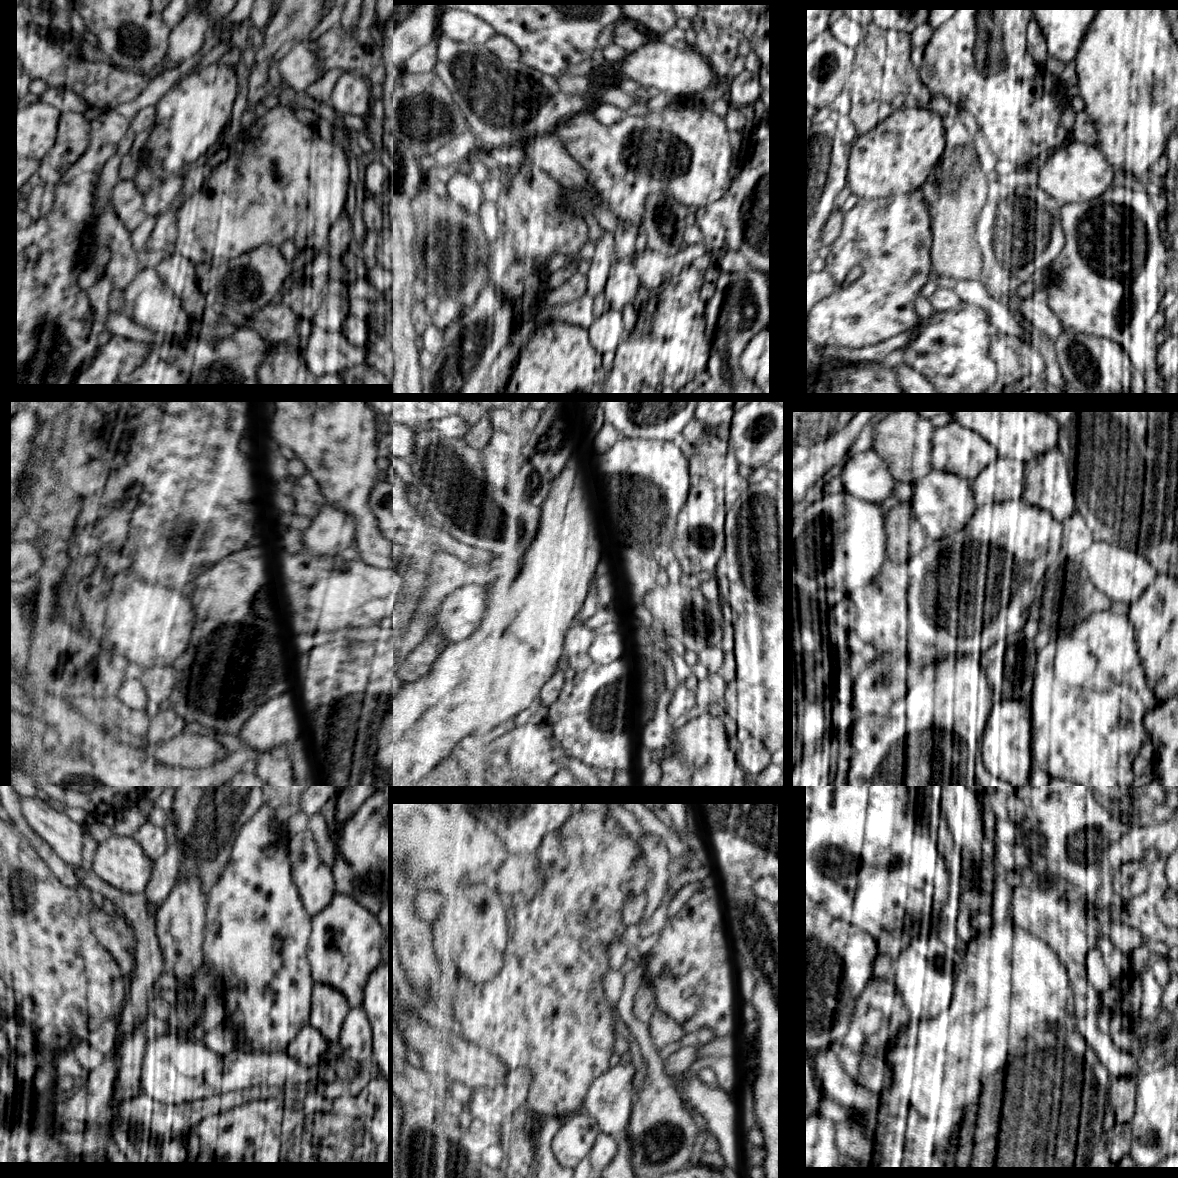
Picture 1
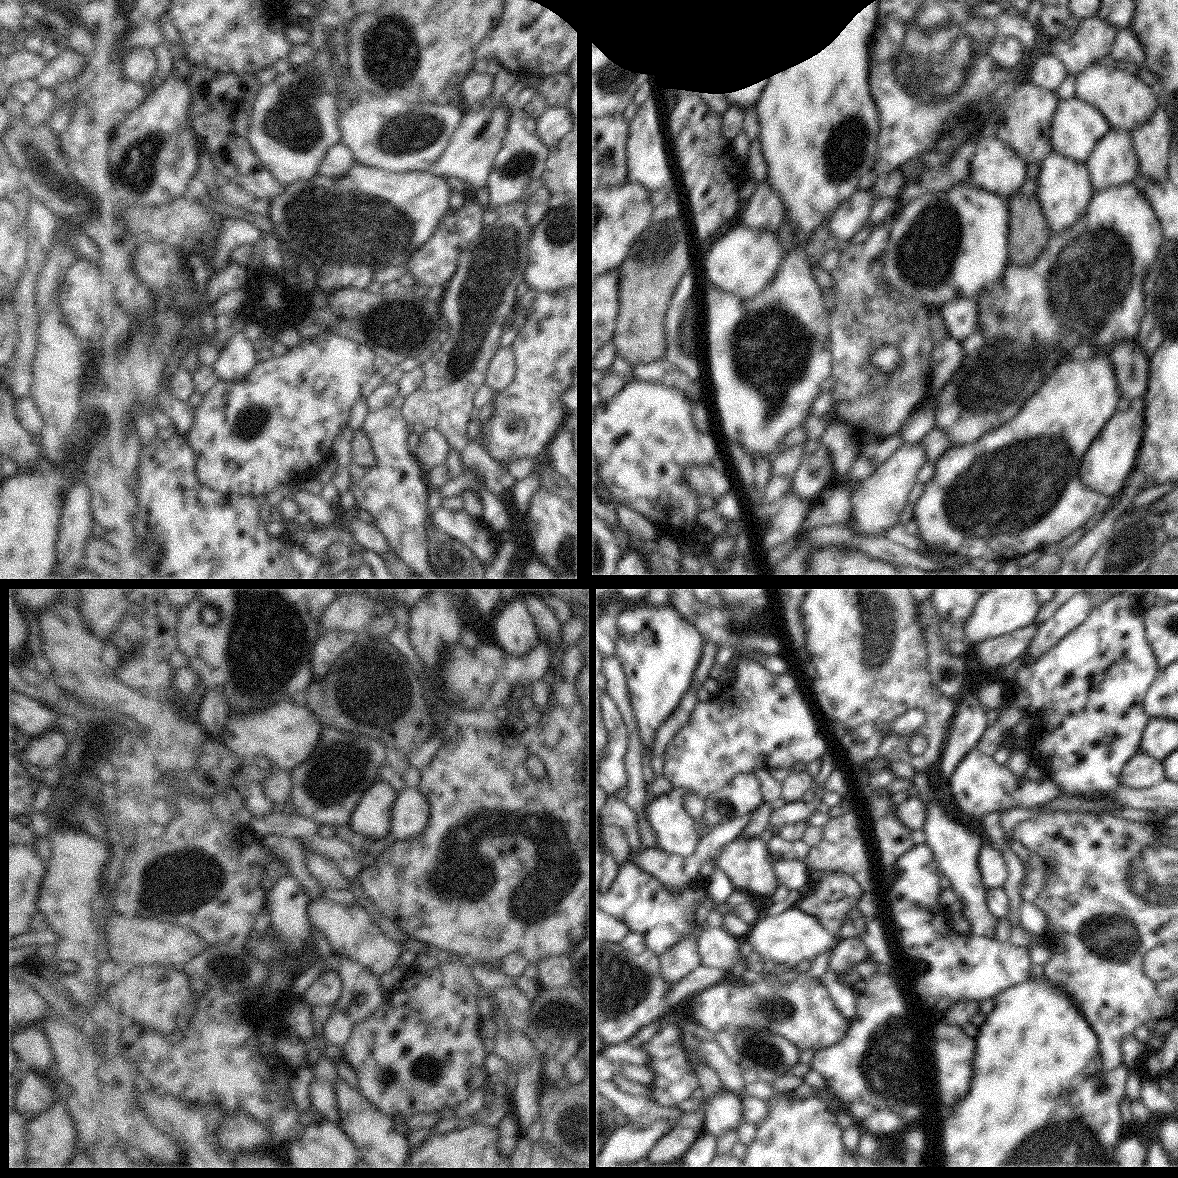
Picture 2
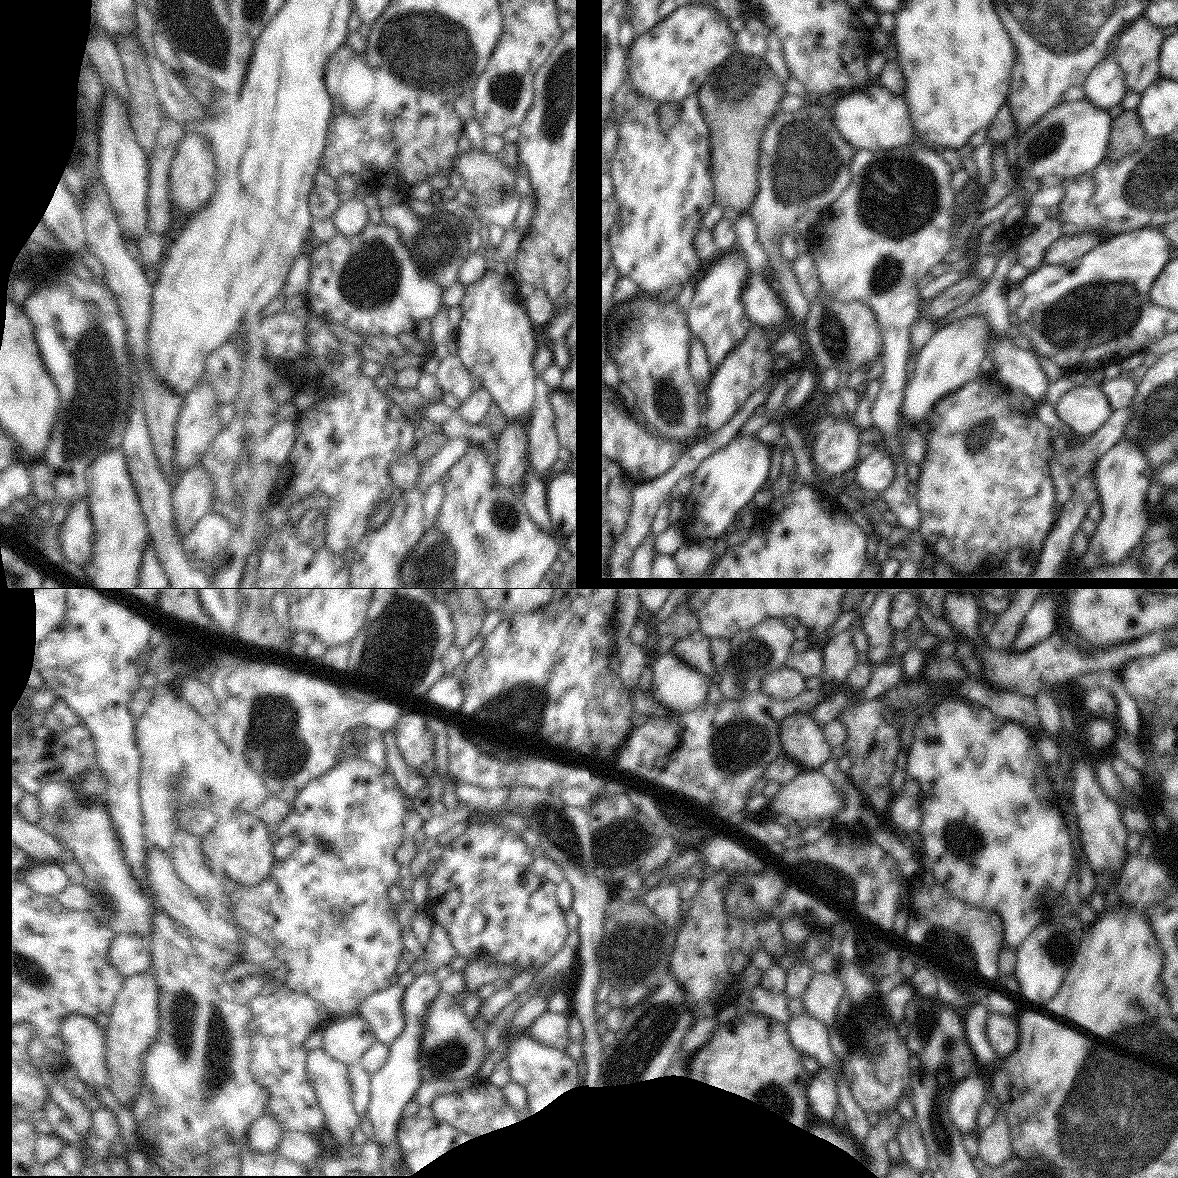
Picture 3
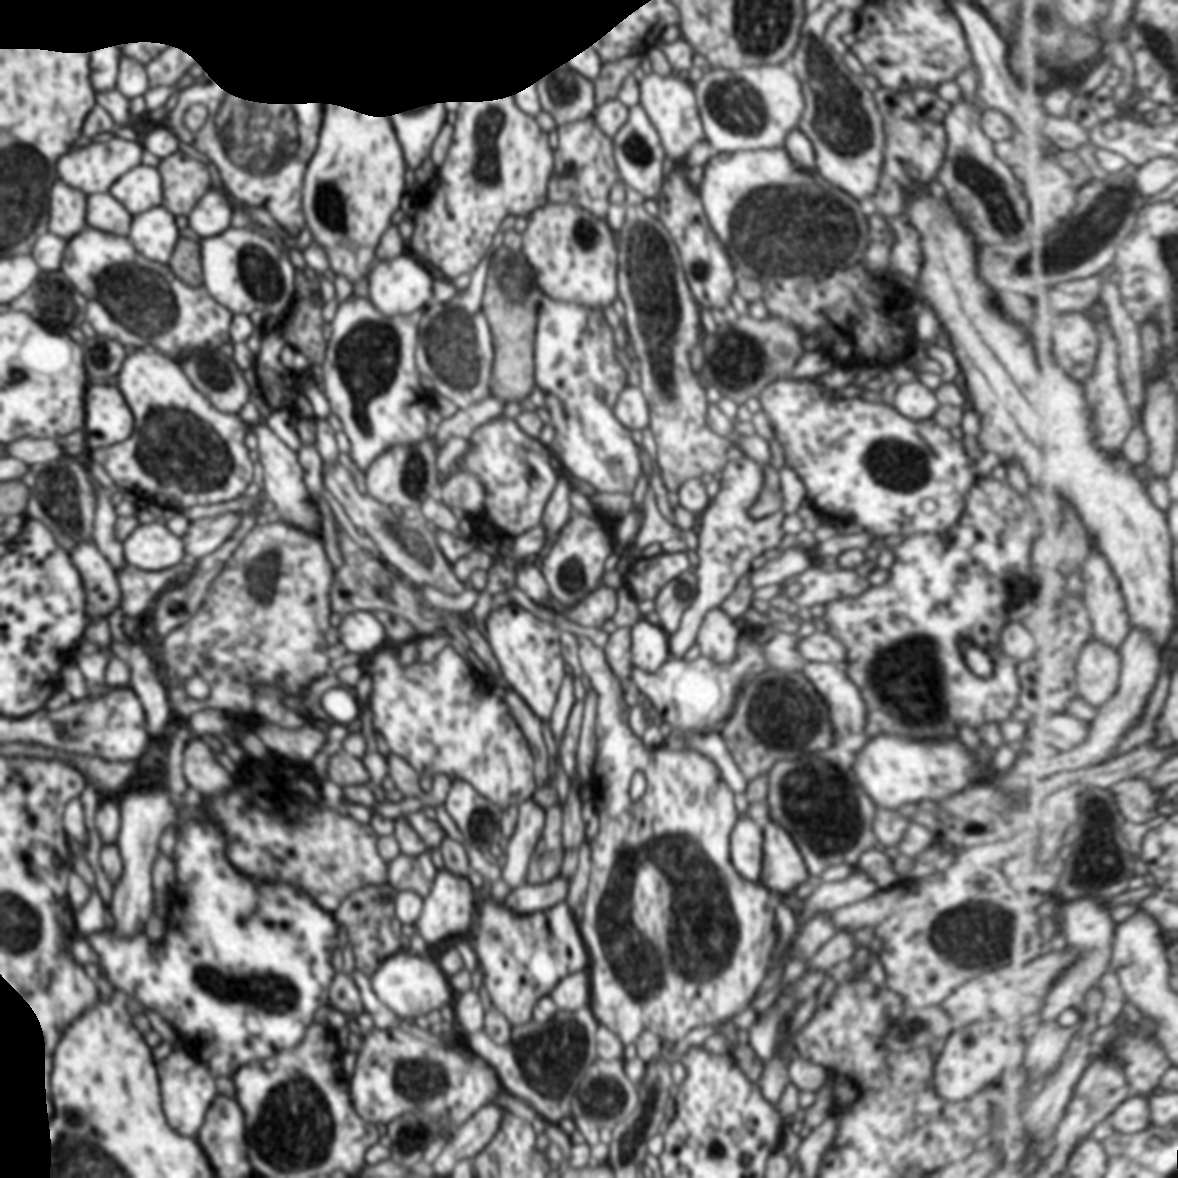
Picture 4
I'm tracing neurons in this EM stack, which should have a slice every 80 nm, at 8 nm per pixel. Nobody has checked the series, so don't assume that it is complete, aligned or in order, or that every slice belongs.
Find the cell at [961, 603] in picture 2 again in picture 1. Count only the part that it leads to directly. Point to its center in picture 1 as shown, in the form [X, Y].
[64, 836]

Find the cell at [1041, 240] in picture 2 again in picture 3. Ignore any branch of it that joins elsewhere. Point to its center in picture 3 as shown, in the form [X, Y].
[1126, 136]

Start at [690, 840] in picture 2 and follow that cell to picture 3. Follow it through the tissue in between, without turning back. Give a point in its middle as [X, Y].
[694, 648]

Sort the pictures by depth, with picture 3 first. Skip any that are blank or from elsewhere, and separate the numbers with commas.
3, 1, 4, 2

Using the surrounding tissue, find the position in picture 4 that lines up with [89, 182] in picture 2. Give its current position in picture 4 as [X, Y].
[1051, 238]

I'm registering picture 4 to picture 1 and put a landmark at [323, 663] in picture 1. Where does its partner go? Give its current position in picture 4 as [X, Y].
[702, 783]

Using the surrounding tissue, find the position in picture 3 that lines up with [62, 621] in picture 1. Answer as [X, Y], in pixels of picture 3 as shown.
[274, 594]

